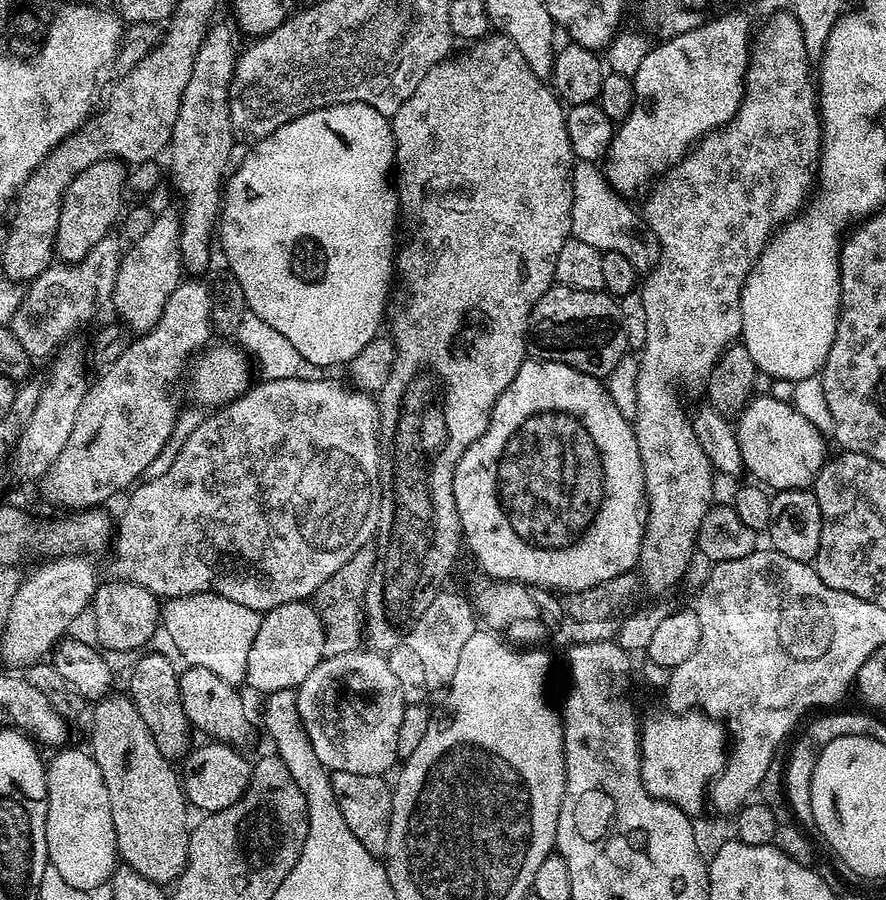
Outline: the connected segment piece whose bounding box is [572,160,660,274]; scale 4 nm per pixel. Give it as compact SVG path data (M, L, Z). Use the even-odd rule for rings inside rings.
M582 160L573 167L572 189L574 206L572 218L575 221L575 239L590 242L590 246L604 252L621 252L630 258L637 274L647 274L660 261L660 243L658 238L645 225L641 213L631 208L629 201L608 185L603 171L593 161Z

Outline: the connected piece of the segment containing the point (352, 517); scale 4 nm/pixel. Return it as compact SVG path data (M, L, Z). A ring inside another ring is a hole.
M277 375L275 378L268 378L272 380L264 380L261 384L253 383L244 395L233 400L231 404L223 405L215 414L204 418L201 424L190 438L186 439L182 448L178 451L178 456L173 460L169 460L166 467L161 471L160 475L145 479L143 482L137 483L131 489L130 495L132 497L128 500L128 509L121 514L120 520L118 516L118 523L114 528L114 547L111 549L112 572L111 575L118 580L128 580L132 584L142 586L146 590L153 592L158 598L171 598L174 596L193 596L199 592L211 592L213 589L219 595L230 598L230 602L238 602L238 606L246 606L250 610L258 613L269 612L272 608L282 606L286 602L294 602L295 600L307 601L309 598L315 597L316 591L322 586L324 582L344 562L359 550L360 547L367 545L369 541L375 537L376 525L380 522L380 405L369 393L359 390L353 390L351 387L345 386L343 388L340 384L335 384L332 380L321 378L319 380L300 380L297 376L281 376Z

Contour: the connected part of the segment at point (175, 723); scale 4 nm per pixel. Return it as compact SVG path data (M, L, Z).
M162 654L144 655L132 670L128 696L135 704L147 729L151 731L160 753L173 762L184 759L192 748L192 727L182 708L179 673L171 660Z

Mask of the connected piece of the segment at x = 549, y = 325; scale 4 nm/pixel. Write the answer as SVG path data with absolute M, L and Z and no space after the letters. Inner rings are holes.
M556 284L538 298L534 310L528 319L528 339L531 347L536 348L535 355L542 360L562 362L564 367L578 370L582 376L607 378L614 366L618 366L620 359L629 351L626 334L622 330L620 305L607 292L587 292L567 288L565 284Z

